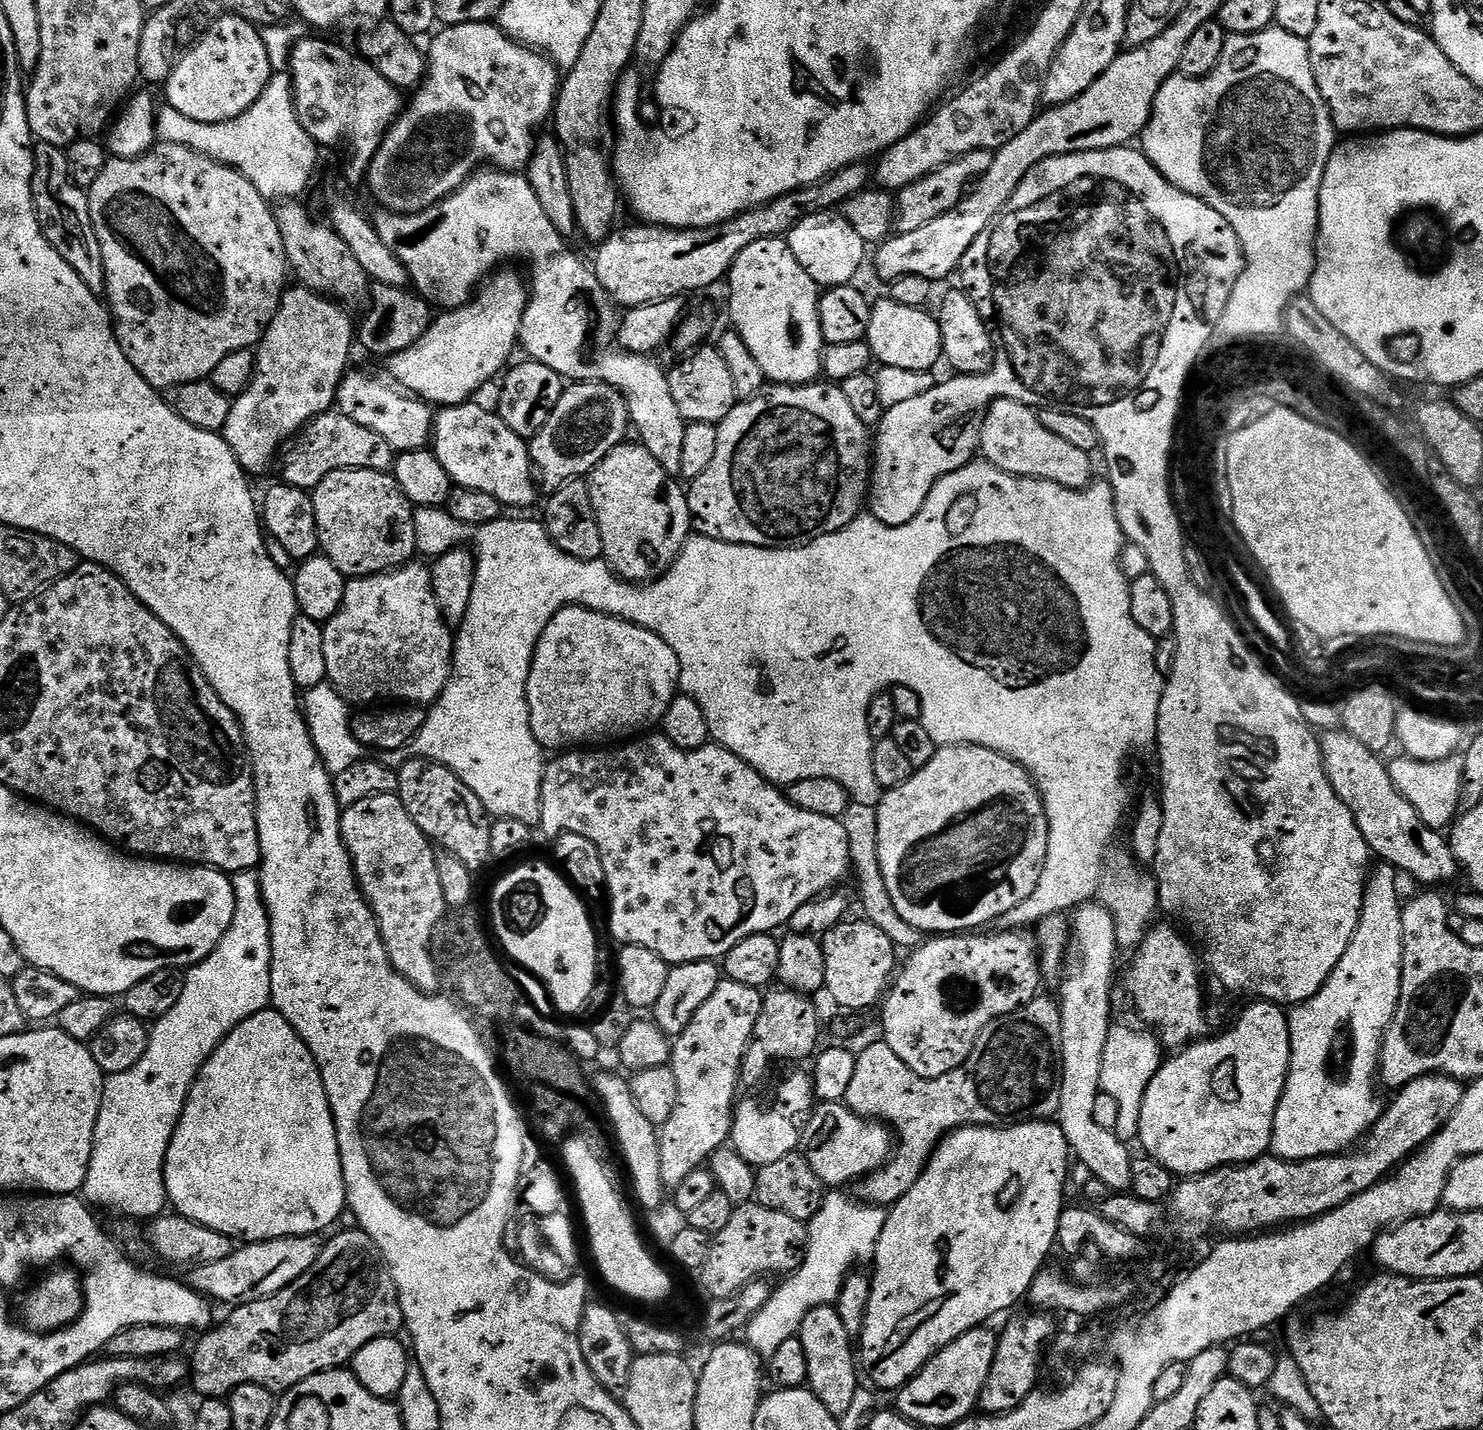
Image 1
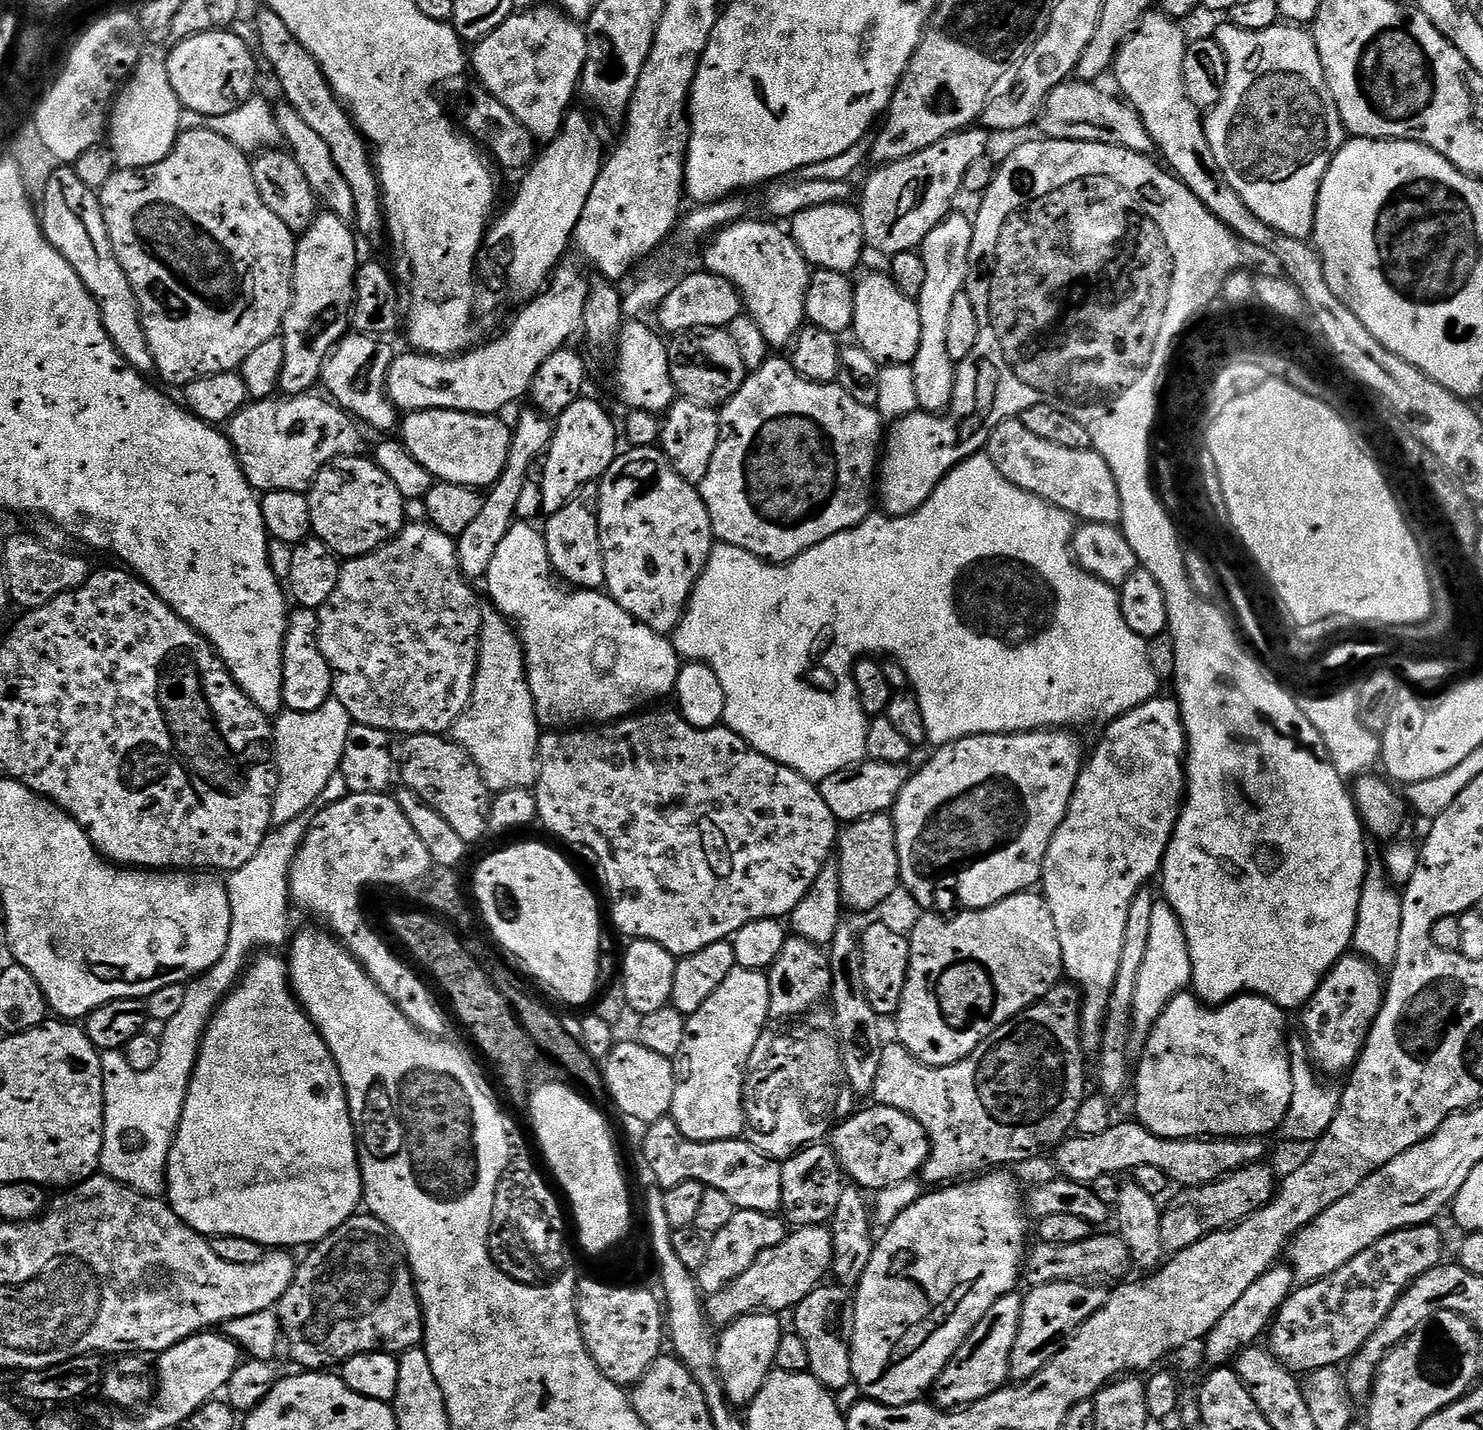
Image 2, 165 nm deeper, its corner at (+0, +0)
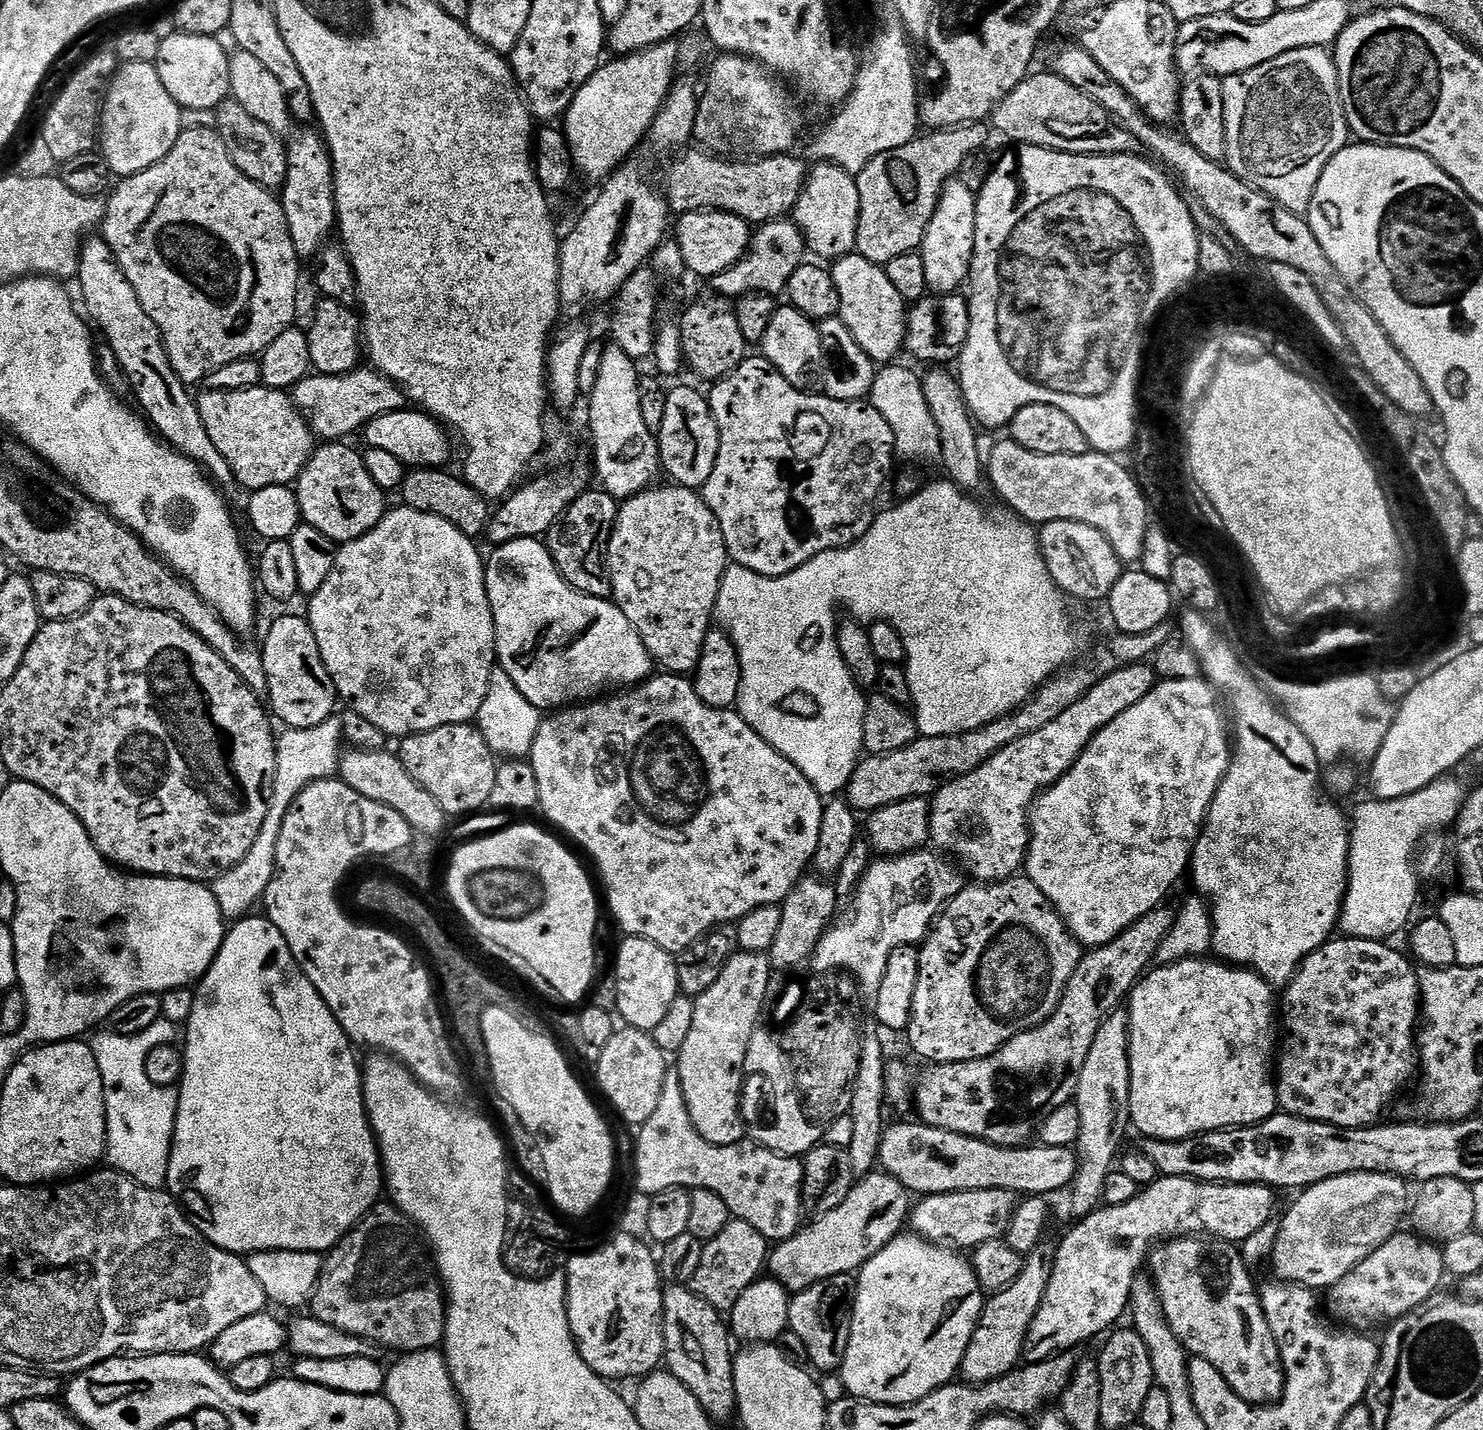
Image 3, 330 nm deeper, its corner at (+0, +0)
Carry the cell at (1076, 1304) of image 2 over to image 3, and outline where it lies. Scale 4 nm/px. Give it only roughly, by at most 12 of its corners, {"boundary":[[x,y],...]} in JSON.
{"boundary":[[1160,1176],[1056,1244],[1023,1363],[1115,1329],[1153,1246],[1243,1245],[1266,1184]]}

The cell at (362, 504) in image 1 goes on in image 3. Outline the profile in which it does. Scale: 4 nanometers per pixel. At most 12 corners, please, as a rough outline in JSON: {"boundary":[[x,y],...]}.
{"boundary":[[321,443],[294,485],[338,546],[374,530],[385,489],[363,455]]}

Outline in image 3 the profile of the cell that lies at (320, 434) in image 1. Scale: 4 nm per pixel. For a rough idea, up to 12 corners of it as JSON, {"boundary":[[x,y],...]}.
{"boundary":[[204,390],[241,489],[295,485],[318,440],[287,391]]}

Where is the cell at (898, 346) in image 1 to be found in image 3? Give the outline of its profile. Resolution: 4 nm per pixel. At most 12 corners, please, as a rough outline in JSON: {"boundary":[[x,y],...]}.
{"boundary":[[831,265],[840,320],[877,365],[905,351],[906,302],[881,265]]}

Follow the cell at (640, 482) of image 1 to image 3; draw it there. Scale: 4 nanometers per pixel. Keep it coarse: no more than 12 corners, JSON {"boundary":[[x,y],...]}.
{"boundary":[[699,491],[620,504],[611,599],[692,674],[730,567]]}

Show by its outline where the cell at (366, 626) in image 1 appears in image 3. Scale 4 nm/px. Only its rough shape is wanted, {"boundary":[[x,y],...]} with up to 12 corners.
{"boundary":[[422,510],[339,545],[306,619],[385,737],[471,724],[486,560]]}

